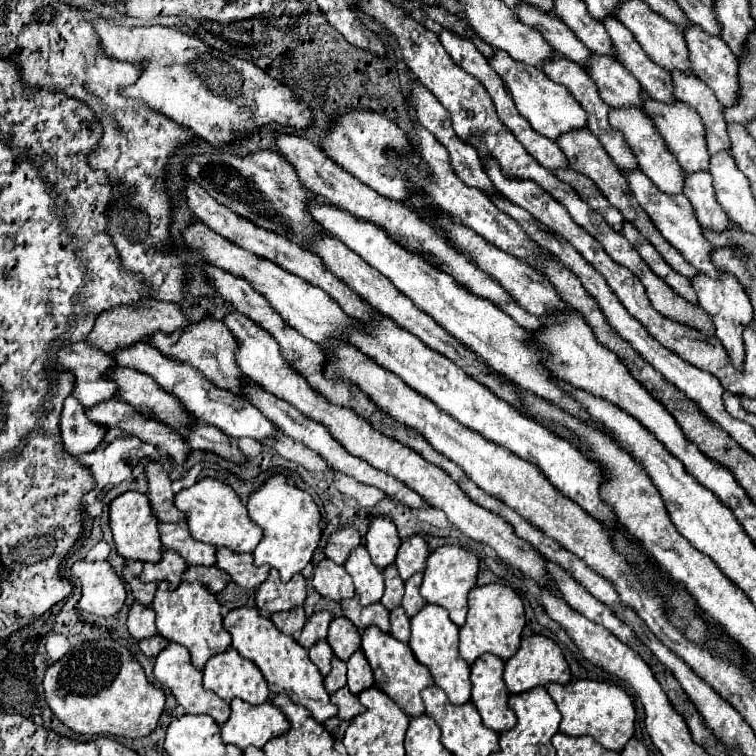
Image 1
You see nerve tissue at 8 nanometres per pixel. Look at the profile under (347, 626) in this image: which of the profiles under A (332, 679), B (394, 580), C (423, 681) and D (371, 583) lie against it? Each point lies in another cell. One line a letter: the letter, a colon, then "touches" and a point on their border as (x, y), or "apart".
A: touches (340, 659)
B: apart
C: touches (361, 639)
D: apart

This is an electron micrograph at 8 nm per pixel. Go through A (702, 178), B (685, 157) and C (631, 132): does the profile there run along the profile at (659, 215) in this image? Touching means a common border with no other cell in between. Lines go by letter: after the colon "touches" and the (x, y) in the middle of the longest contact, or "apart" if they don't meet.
A: touches (693, 210)
B: apart
C: touches (656, 185)

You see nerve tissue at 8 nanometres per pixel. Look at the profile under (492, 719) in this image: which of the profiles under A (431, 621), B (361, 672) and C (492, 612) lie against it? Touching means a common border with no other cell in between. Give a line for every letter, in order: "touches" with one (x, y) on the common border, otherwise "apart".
A: touches (471, 682)
B: apart
C: touches (489, 653)

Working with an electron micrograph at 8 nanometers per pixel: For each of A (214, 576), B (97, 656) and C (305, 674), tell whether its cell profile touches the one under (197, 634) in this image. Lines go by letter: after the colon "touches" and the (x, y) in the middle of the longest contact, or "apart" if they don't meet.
A: touches (202, 583)
B: apart
C: touches (227, 631)

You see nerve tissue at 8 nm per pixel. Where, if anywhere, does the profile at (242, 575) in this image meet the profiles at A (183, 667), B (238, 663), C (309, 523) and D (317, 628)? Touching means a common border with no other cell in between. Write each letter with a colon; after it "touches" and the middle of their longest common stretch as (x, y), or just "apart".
A: apart
B: apart
C: touches (259, 565)
D: apart

